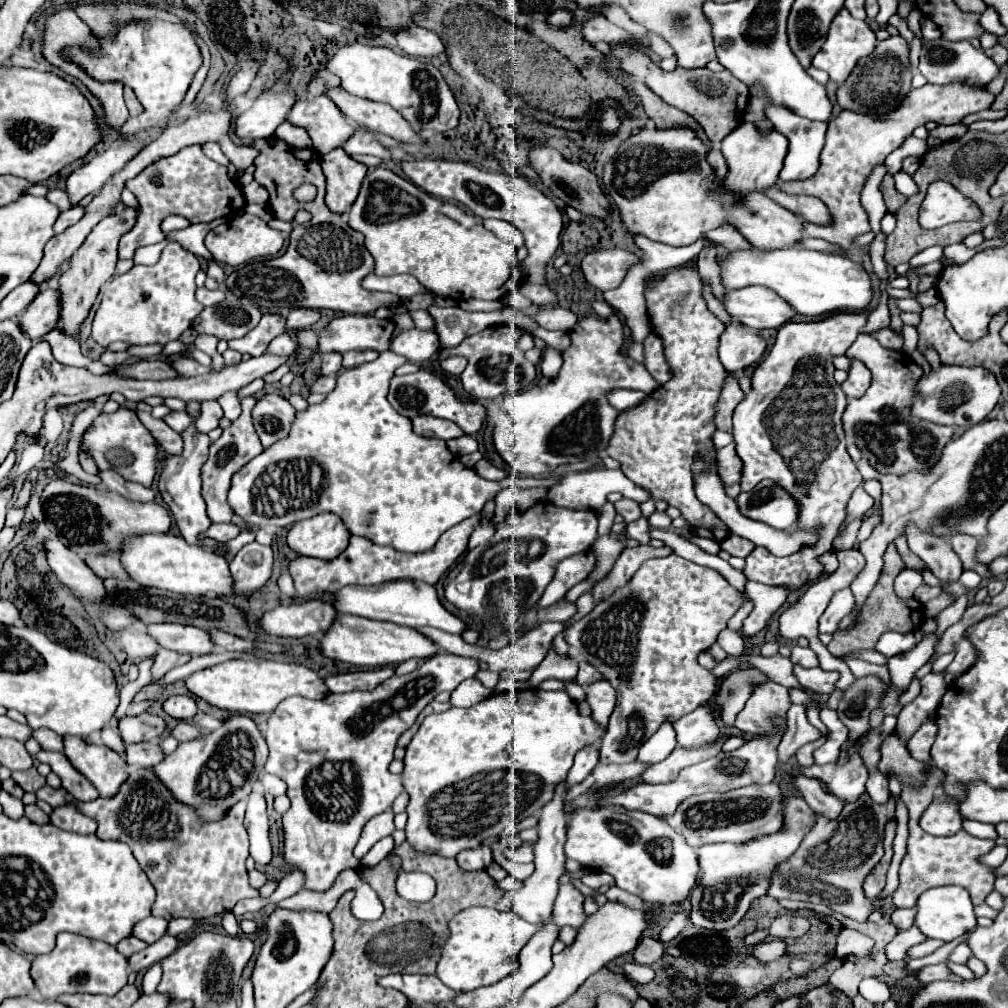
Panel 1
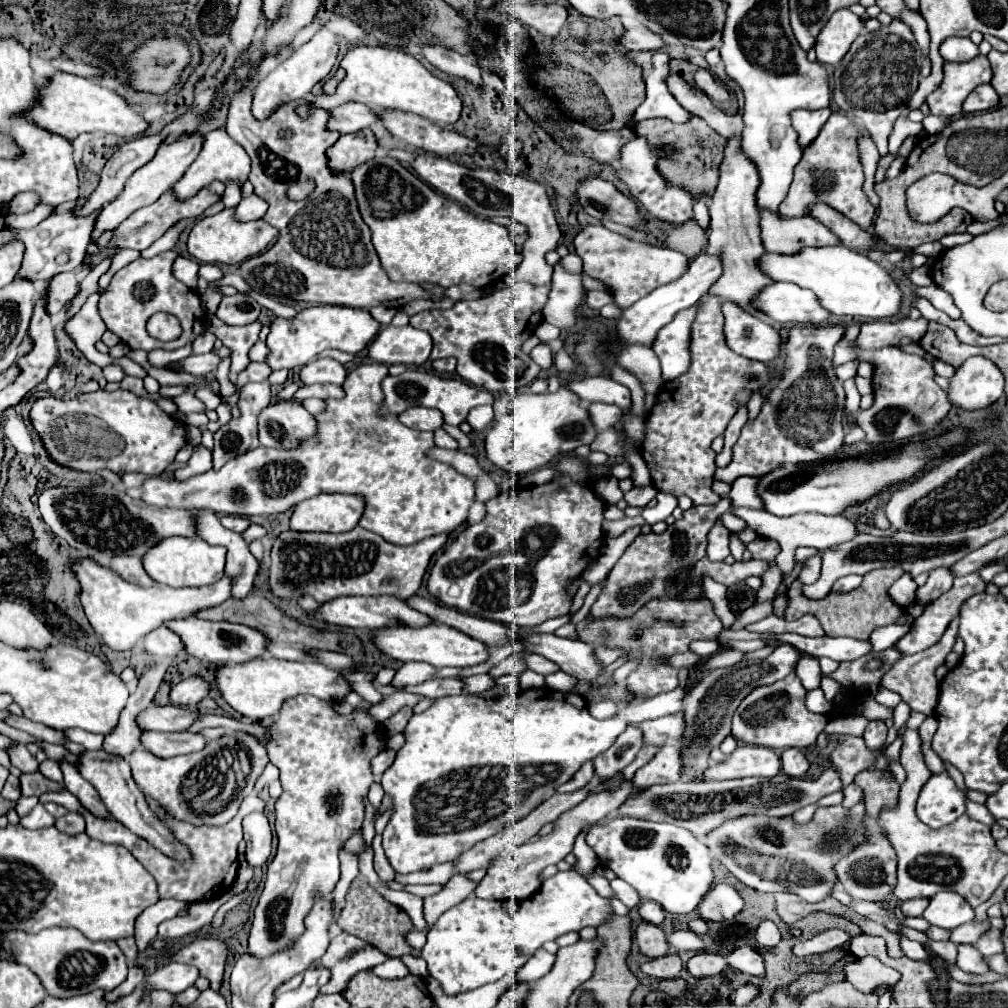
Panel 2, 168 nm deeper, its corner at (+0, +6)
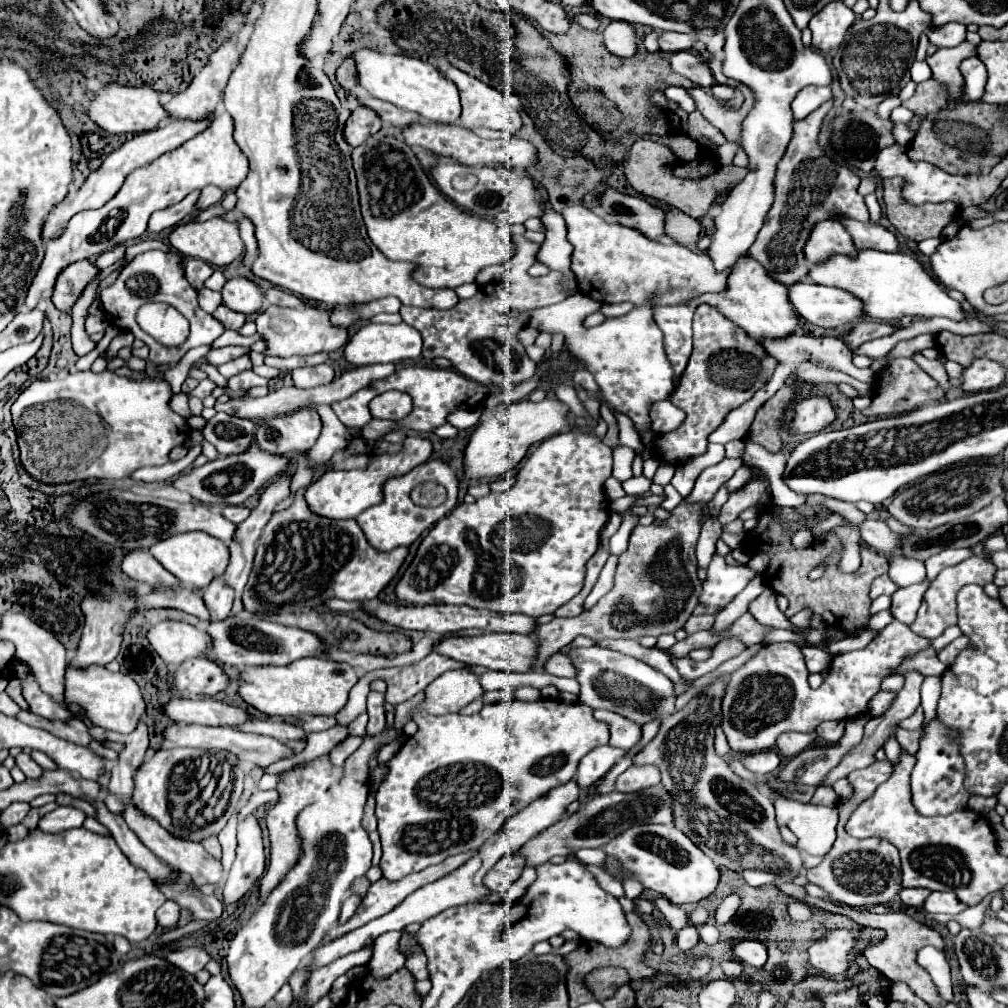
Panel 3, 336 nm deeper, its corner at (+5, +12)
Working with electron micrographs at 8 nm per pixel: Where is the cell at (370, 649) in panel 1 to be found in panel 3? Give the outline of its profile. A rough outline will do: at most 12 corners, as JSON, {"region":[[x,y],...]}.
{"region":[[521,634],[451,636],[435,652],[501,672],[531,672],[537,642]]}

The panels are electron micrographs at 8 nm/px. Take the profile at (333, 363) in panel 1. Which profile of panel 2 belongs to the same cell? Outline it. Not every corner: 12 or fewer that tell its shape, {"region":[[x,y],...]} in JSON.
{"region":[[316,358],[300,370],[304,384],[340,386],[344,366],[332,358]]}

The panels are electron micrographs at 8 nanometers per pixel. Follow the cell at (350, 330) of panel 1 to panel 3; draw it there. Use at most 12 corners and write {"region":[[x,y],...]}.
{"region":[[269,306],[255,318],[265,356],[333,352],[347,332],[323,308]]}

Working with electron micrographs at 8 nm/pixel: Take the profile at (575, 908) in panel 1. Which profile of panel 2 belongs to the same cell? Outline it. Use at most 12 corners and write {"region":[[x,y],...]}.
{"region":[[574,870],[526,900],[468,896],[422,958],[446,994],[518,972],[610,914]]}

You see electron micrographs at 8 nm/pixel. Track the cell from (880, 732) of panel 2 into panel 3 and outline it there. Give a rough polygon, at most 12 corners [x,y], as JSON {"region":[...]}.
{"region":[[877,692],[869,716],[881,714],[893,704],[897,692]]}

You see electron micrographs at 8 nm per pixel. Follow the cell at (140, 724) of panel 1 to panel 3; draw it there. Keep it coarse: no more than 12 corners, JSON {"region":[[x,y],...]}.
{"region":[[175,698],[165,706],[173,722],[239,726],[251,716],[213,698]]}

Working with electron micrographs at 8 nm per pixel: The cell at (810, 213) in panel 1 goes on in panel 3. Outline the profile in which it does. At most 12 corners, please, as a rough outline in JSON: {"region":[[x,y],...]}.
{"region":[[837,218],[861,250],[899,252],[899,240],[881,224]]}

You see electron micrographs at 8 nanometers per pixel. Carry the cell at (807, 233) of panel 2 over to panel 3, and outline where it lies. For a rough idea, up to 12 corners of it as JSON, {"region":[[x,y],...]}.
{"region":[[841,222],[813,228],[805,258],[817,266],[837,254],[857,256]]}

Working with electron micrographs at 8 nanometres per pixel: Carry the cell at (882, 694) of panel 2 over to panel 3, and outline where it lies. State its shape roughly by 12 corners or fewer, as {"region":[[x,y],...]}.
{"region":[[891,674],[883,680],[881,690],[899,692],[903,674]]}

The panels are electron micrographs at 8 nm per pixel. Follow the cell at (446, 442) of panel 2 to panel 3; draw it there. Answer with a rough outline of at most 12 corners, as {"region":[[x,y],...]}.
{"region":[[407,436],[361,470],[325,472],[305,500],[325,518],[357,518],[383,484],[423,464],[431,442]]}

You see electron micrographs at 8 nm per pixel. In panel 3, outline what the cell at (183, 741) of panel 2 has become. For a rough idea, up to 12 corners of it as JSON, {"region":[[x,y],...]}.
{"region":[[171,724],[175,746],[227,750],[267,768],[293,750],[271,736],[233,728]]}

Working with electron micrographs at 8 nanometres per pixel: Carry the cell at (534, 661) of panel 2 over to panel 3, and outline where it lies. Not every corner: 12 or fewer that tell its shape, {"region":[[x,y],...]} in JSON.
{"region":[[563,654],[549,658],[545,668],[549,674],[577,676],[573,660]]}

